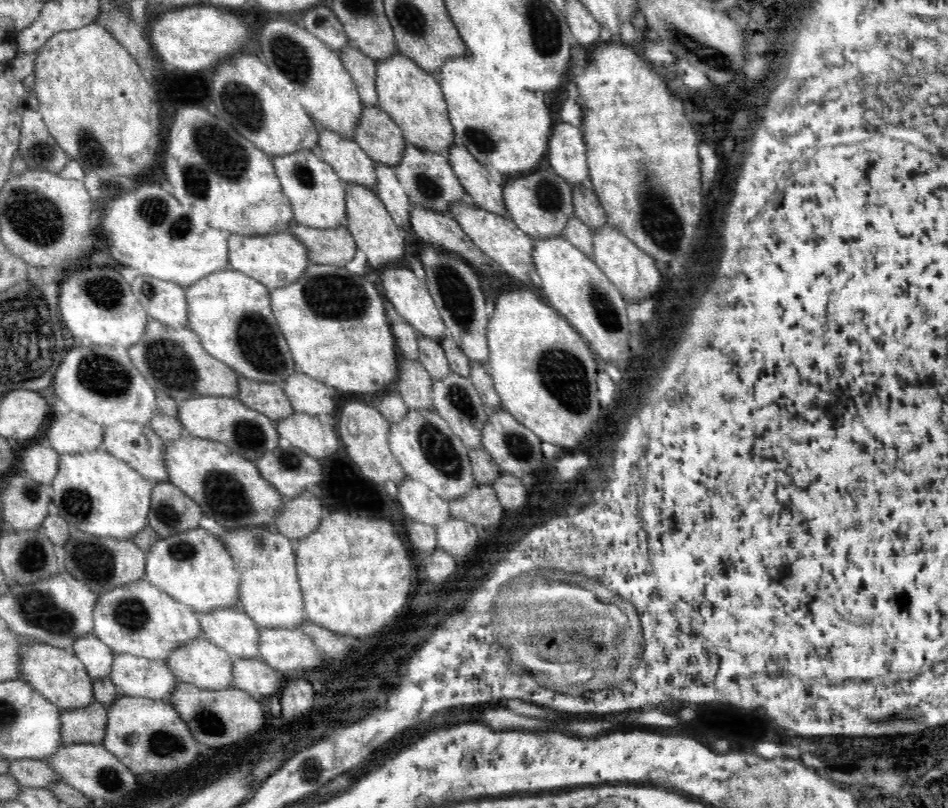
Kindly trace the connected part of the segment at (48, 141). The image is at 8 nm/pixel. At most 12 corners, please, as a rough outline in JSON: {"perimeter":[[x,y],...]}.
{"perimeter":[[34,71],[22,82],[19,155],[29,170],[59,173],[71,158],[39,112]]}

